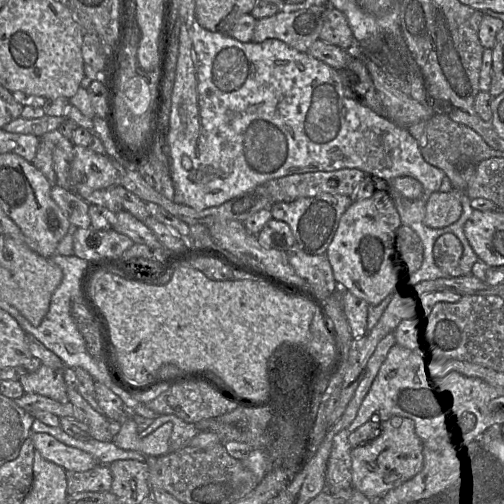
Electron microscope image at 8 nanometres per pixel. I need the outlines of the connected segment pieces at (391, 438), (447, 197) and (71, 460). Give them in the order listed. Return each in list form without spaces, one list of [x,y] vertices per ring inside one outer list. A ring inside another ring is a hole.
[[[393,416],[381,422],[381,434],[378,437],[351,450],[353,487],[370,500],[381,498],[421,471],[424,462],[423,448],[412,419]]]
[[[454,188],[449,192],[434,192],[426,205],[426,225],[440,229],[455,223],[463,212],[461,198],[464,194],[465,191]]]
[[[32,433],[32,441],[36,450],[50,462],[65,471],[84,472],[96,467],[98,461],[89,453],[58,441],[46,433]]]

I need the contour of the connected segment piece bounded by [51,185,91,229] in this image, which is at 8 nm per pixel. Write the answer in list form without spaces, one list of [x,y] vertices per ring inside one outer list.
[[[54,185],[51,189],[51,197],[61,208],[71,225],[83,229],[91,227],[89,203],[75,191]]]

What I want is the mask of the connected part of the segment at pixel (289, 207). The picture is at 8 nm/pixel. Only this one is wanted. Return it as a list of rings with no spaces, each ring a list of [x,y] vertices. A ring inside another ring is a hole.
[[[327,193],[309,198],[299,198],[292,202],[277,202],[271,206],[270,211],[273,219],[289,225],[299,248],[309,255],[322,255],[326,254],[341,216],[352,203],[349,196]]]

